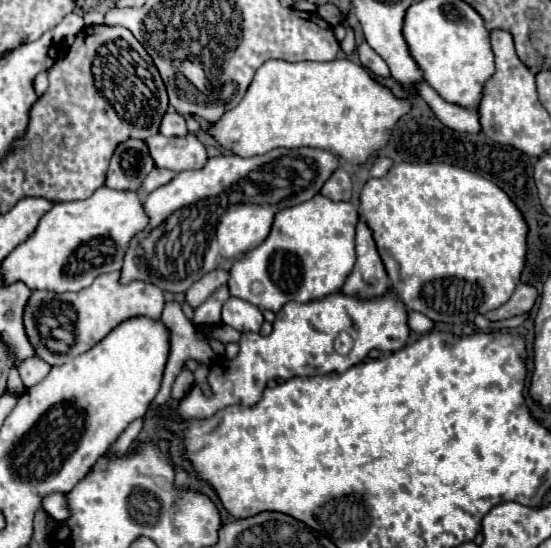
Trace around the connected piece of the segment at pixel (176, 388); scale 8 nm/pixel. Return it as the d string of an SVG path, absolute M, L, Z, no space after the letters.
M183 369L183 373L175 379L175 383L173 383L173 389L171 389L171 397L173 399L183 399L189 391L191 391L191 387L193 387L193 373L189 371L189 369Z

